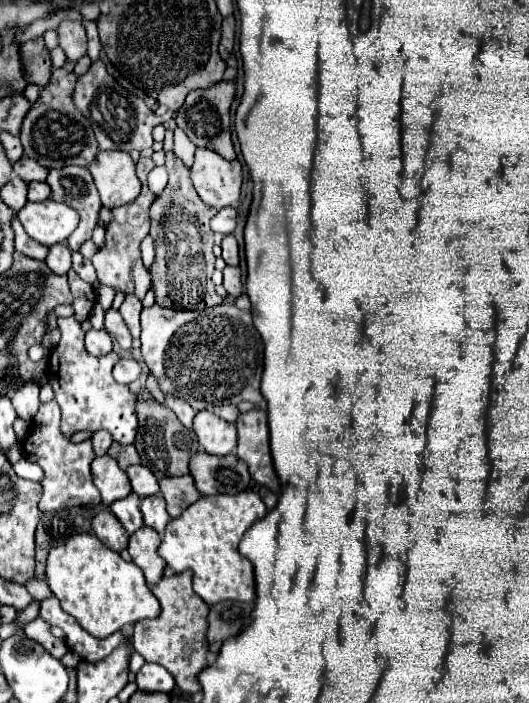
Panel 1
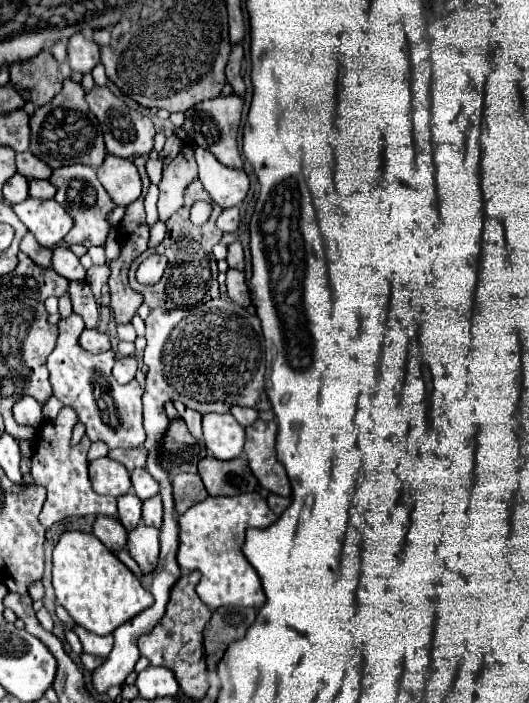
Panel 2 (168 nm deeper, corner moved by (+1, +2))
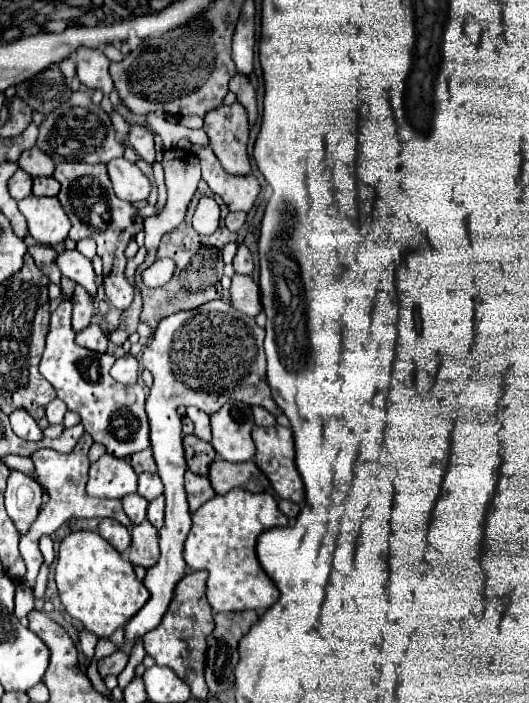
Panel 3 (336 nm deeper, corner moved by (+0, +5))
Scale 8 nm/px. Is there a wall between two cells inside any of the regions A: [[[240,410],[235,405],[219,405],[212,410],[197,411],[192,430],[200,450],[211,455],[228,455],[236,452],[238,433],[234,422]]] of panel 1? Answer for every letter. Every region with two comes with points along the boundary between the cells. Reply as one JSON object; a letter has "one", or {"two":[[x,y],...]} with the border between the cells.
{"A":{"two":[[211,412],[222,417],[233,423]]}}

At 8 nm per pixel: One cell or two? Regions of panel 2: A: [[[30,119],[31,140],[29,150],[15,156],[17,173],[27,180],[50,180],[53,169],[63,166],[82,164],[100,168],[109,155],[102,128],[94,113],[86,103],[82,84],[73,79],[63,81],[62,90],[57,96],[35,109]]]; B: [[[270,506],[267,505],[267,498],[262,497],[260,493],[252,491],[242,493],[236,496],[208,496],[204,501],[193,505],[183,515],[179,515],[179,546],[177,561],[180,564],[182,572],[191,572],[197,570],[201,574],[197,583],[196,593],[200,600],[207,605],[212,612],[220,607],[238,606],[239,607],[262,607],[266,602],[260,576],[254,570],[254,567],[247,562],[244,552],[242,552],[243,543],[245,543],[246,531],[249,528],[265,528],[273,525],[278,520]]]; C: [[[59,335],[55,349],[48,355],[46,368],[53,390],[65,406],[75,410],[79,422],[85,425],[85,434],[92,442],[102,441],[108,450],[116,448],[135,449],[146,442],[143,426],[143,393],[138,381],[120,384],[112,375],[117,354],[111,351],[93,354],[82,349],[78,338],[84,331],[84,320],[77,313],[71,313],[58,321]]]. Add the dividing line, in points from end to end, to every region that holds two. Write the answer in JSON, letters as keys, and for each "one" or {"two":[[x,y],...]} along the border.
{"A":{"two":[[29,150],[41,159],[52,169]]},"B":"one","C":"one"}

